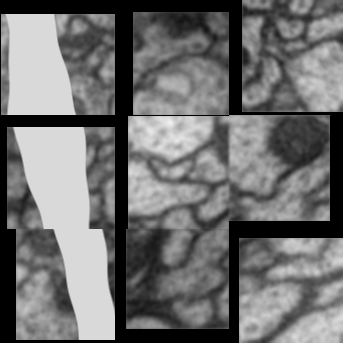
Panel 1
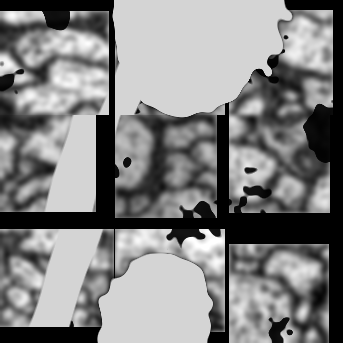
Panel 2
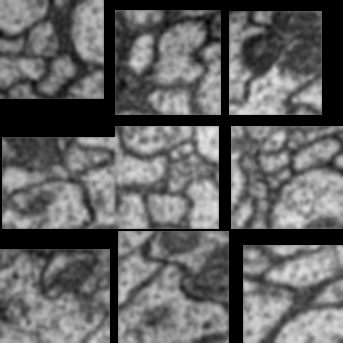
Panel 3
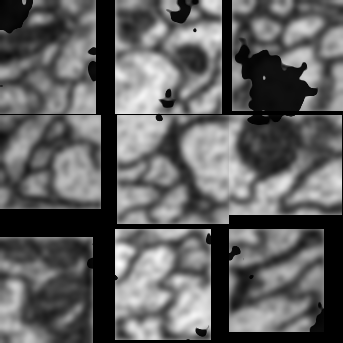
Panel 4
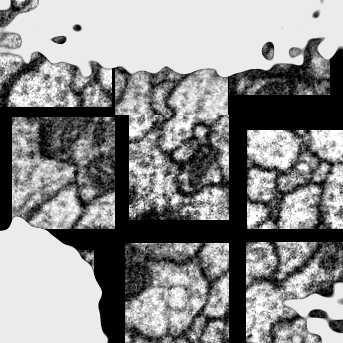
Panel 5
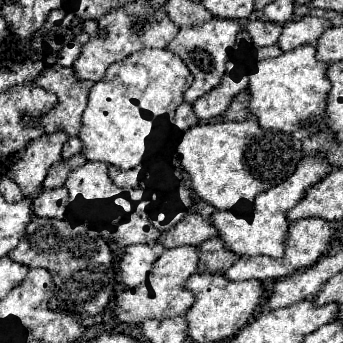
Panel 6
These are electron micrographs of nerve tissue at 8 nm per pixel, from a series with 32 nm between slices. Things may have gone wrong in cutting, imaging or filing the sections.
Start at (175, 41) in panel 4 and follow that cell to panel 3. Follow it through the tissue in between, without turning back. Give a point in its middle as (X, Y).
(110, 193)

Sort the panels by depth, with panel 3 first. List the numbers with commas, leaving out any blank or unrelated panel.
3, 2, 5, 1, 6, 4

